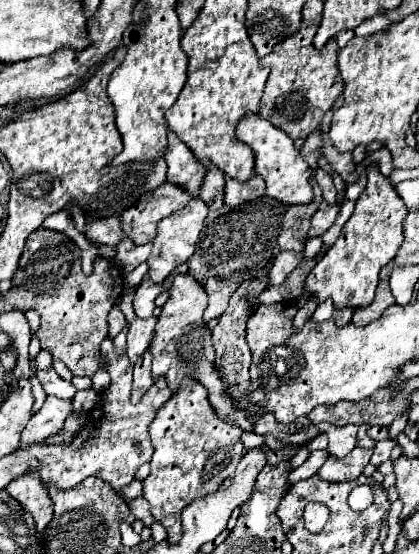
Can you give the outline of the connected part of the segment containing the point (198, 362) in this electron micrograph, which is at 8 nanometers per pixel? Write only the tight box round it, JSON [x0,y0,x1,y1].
[149,275,255,431]

